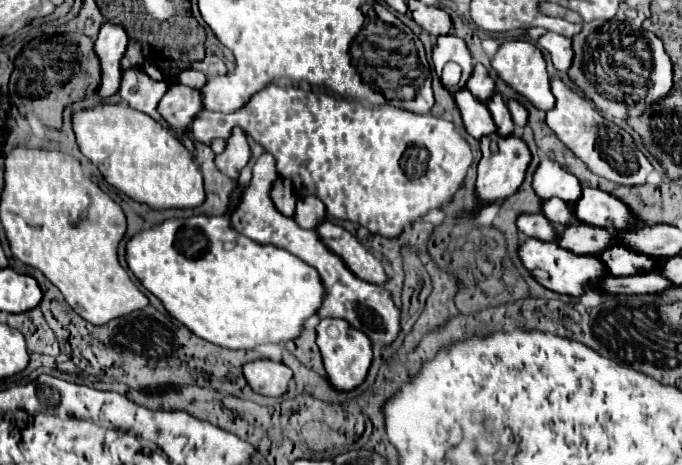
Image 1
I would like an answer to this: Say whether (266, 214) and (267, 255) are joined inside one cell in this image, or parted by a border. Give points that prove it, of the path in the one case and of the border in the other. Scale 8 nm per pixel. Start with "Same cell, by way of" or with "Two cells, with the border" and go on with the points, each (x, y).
Two cells, with the border (228, 214), (230, 215), (232, 226), (240, 234), (251, 238), (254, 242), (258, 242), (258, 244), (279, 246), (291, 252), (306, 264)

